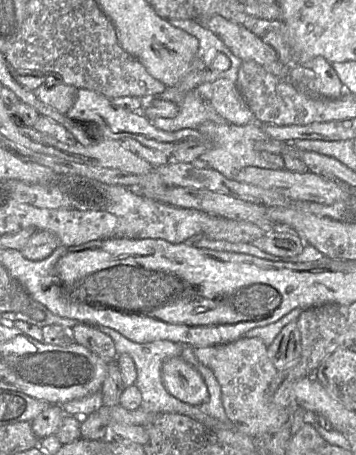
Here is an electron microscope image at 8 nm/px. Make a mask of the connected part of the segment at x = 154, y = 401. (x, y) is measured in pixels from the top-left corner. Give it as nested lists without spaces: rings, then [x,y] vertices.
[[[84,324],[95,327],[101,332],[107,334],[114,343],[117,355],[127,354],[132,358],[136,367],[136,381],[133,385],[135,385],[141,392],[142,403],[140,409],[143,412],[181,414],[200,422],[201,424],[210,429],[226,429],[224,423],[222,423],[218,419],[209,416],[199,407],[183,403],[178,399],[174,398],[168,393],[168,391],[164,387],[161,376],[162,366],[166,360],[173,357],[180,357],[183,352],[184,345],[165,340],[158,340],[147,343],[137,343],[129,340],[116,330],[109,327],[101,326],[98,324]]]

